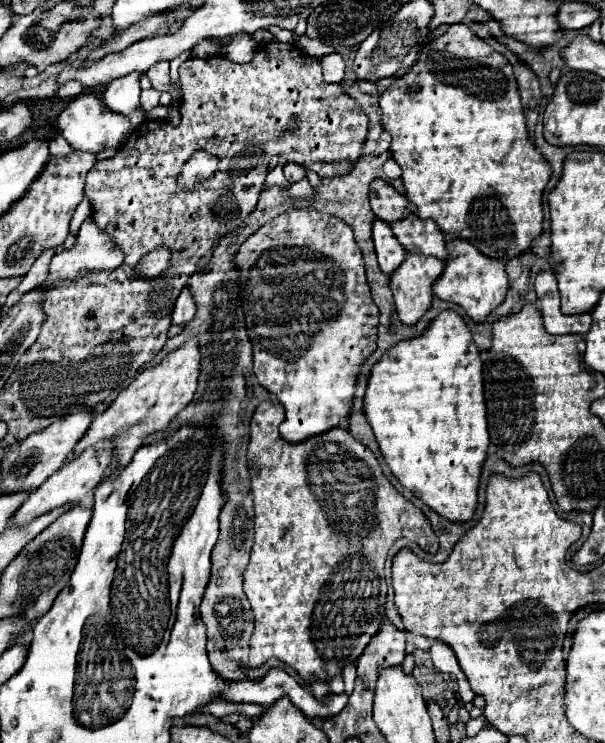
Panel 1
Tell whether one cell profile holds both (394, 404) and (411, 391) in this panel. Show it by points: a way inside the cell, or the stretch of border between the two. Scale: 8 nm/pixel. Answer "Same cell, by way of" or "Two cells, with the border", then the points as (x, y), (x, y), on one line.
Same cell, by way of (404, 401)

